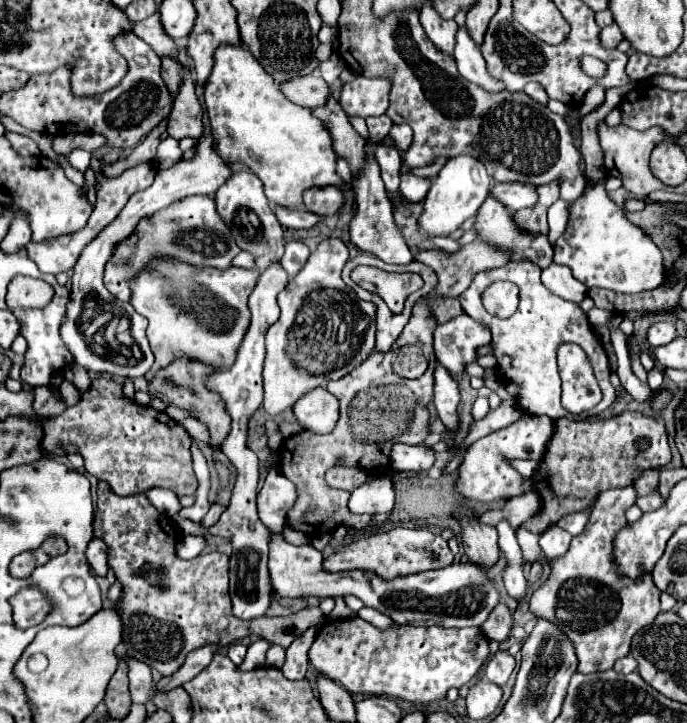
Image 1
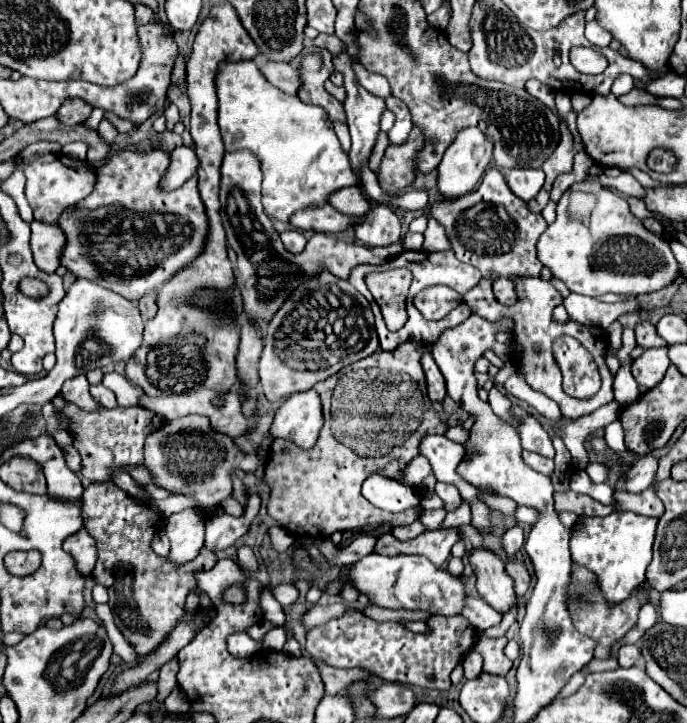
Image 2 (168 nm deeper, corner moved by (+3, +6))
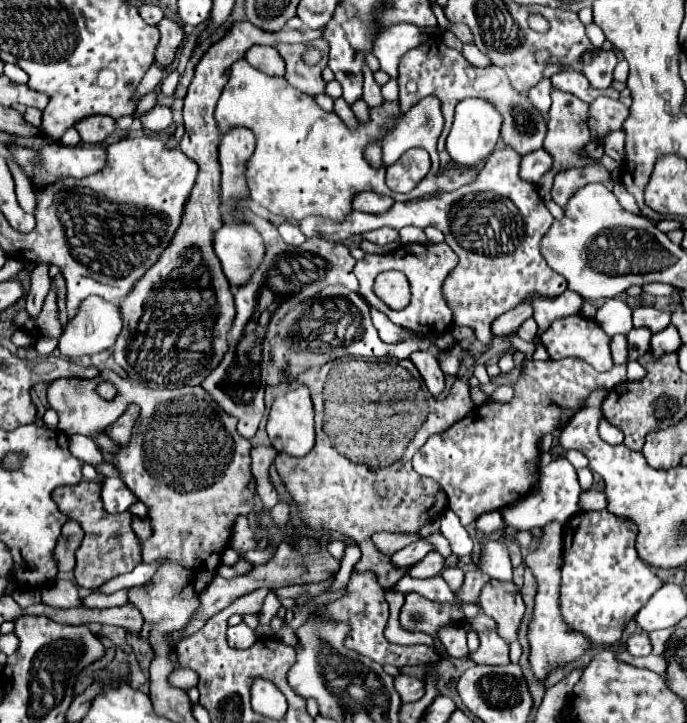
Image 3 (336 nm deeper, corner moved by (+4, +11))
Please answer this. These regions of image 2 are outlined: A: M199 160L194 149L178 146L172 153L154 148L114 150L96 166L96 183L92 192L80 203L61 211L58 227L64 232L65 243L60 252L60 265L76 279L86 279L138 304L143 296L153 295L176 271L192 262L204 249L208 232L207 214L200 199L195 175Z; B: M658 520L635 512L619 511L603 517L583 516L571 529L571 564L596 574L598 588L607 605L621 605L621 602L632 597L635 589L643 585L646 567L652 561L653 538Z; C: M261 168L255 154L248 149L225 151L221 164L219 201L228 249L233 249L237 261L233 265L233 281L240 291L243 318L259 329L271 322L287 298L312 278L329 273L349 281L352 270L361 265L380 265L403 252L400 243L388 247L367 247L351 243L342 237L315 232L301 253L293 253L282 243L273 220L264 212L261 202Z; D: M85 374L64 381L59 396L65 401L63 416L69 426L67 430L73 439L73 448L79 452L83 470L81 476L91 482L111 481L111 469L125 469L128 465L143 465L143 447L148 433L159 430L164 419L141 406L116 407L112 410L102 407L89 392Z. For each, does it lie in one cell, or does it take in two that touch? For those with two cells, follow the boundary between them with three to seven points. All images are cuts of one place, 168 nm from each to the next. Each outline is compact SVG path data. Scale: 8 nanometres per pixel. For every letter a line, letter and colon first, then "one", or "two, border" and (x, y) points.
A: two, border (171, 154), (170, 162), (160, 181), (163, 189), (178, 187), (189, 176), (195, 175)
B: one
C: one
D: two, border (65, 403), (74, 404), (84, 412), (94, 412), (101, 407)

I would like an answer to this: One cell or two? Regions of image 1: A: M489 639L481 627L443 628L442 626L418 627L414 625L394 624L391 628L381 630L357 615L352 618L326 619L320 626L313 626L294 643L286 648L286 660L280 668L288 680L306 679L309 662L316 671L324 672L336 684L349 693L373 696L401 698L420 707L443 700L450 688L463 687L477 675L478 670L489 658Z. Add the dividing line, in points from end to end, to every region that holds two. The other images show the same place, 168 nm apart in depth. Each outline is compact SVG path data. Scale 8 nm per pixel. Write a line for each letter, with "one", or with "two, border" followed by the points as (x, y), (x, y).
A: two, border (319, 626), (307, 650), (307, 659), (309, 661)

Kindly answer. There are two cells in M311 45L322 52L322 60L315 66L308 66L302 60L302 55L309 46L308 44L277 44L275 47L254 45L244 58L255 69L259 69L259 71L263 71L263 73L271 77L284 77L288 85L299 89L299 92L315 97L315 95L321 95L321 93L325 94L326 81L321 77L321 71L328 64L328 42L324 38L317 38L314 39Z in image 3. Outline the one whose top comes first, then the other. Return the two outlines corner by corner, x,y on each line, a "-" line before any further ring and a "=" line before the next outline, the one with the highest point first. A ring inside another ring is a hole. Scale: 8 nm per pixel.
317,38
311,45
322,52
322,60
315,66
308,66
302,60
308,44
277,44
275,49
285,61
284,80
287,80
288,85
299,89
299,92
315,97
321,93
325,94
326,81
321,77
321,71
328,64
328,42
324,38
=
254,45
244,57
249,65
271,77
284,77
286,64
275,47

